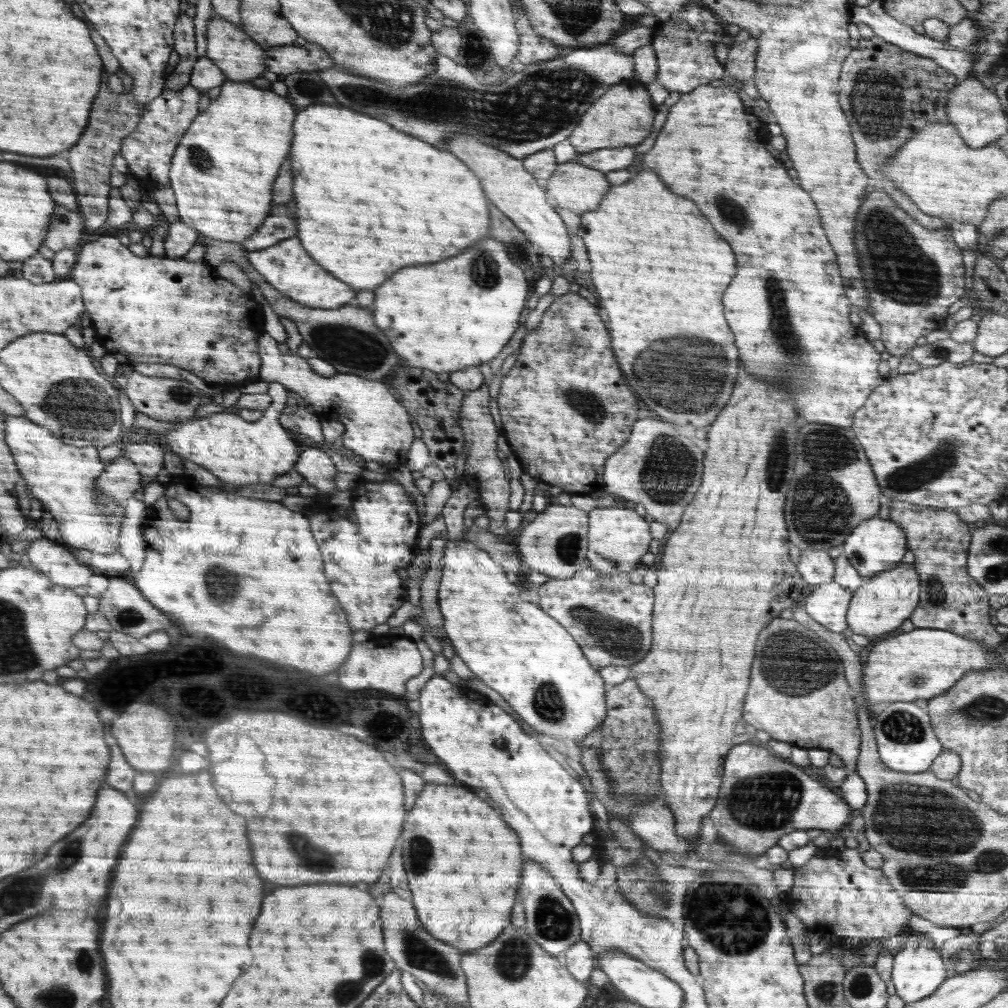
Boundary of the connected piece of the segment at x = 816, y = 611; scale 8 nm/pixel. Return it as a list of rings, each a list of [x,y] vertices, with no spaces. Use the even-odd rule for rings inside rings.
[[[833,580],[818,585],[806,598],[804,608],[810,618],[819,622],[828,630],[842,634],[846,626],[846,612],[852,591]]]

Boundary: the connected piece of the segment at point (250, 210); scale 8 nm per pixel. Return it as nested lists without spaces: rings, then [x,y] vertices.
[[[229,79],[221,94],[194,121],[178,147],[171,170],[172,188],[177,195],[181,219],[208,238],[231,243],[246,242],[268,216],[272,184],[292,140],[294,106],[271,89],[254,88],[252,82]]]

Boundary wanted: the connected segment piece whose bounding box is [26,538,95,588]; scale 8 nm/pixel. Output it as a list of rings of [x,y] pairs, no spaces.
[[[47,538],[32,541],[26,550],[32,564],[50,575],[56,584],[68,588],[86,586],[94,576],[95,568],[82,563],[68,552],[68,548],[54,542]]]

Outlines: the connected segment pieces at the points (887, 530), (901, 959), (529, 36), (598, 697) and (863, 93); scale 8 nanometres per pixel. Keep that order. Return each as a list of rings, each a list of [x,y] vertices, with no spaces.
[[[874,516],[858,523],[858,526],[854,527],[853,534],[846,538],[846,542],[842,543],[840,548],[858,574],[866,578],[896,567],[896,562],[900,562],[906,552],[906,537],[905,529],[898,523]]]
[[[926,933],[906,934],[904,947],[893,956],[893,970],[891,980],[894,983],[896,994],[906,1003],[916,1003],[920,999],[934,994],[938,987],[946,980],[944,960],[938,954],[938,947],[932,945],[932,938]]]
[[[518,9],[517,15],[516,31],[518,31],[520,41],[517,62],[531,65],[558,58],[566,52],[564,47],[536,34],[536,31],[529,25],[530,21],[528,21],[528,15],[526,15],[524,9]]]
[[[446,539],[442,555],[442,577],[438,591],[438,602],[444,617],[443,628],[452,641],[455,652],[462,662],[495,690],[514,709],[524,724],[542,734],[554,736],[558,740],[580,742],[607,717],[604,704],[604,684],[601,673],[588,662],[573,635],[564,630],[554,618],[550,618],[538,606],[524,602],[518,596],[516,583],[506,580],[506,571],[494,562],[490,554],[466,540]]]
[[[881,36],[860,39],[853,54],[845,59],[841,68],[840,103],[850,120],[853,140],[856,142],[857,160],[871,183],[889,193],[889,196],[918,224],[929,230],[946,229],[946,220],[930,217],[917,208],[906,192],[898,190],[894,180],[885,174],[890,159],[898,154],[906,141],[930,124],[946,124],[949,116],[949,95],[958,86],[958,76],[942,68],[932,58],[918,56]]]

